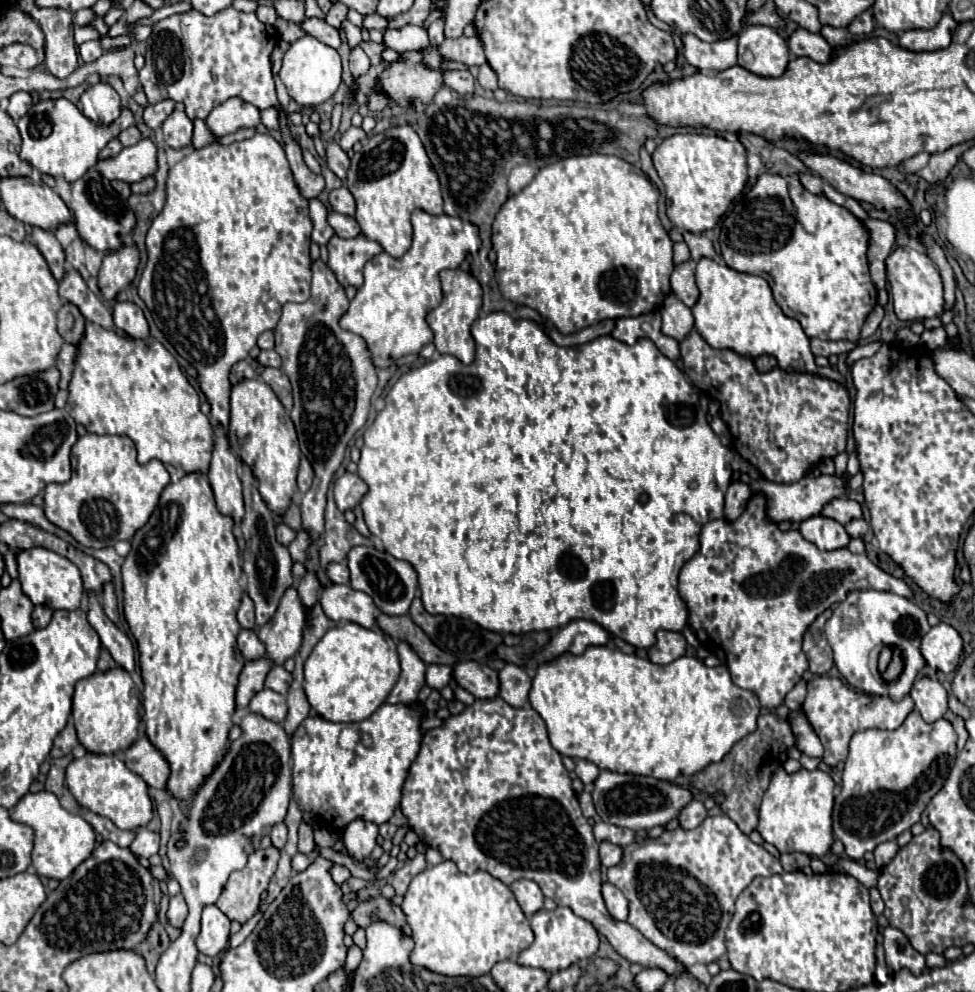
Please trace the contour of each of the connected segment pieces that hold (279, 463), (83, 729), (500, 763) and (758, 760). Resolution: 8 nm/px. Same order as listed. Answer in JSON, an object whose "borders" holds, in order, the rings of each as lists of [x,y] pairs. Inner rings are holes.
{"borders":[[[[242,379],[232,385],[228,438],[233,452],[250,465],[258,477],[260,493],[266,505],[282,515],[292,503],[296,491],[296,471],[300,463],[300,447],[290,415],[274,397],[274,391],[260,379]]],[[[114,667],[78,681],[72,697],[72,721],[80,743],[88,751],[116,753],[128,749],[136,741],[140,725],[140,691],[136,691],[130,673]]],[[[502,697],[476,699],[462,713],[450,715],[440,727],[426,731],[402,785],[400,809],[422,843],[438,849],[444,859],[454,861],[462,873],[488,871],[506,885],[518,879],[532,879],[556,905],[570,907],[578,917],[592,923],[624,959],[644,967],[660,967],[668,975],[682,969],[682,963],[646,941],[640,931],[608,913],[600,893],[598,843],[580,811],[562,757],[550,745],[546,723],[530,705],[516,709]]],[[[760,715],[758,729],[748,737],[740,739],[730,753],[720,761],[720,793],[724,793],[722,811],[742,829],[742,833],[750,835],[752,829],[758,825],[758,807],[760,799],[770,783],[774,771],[786,761],[786,753],[794,747],[794,735],[790,731],[790,723],[786,719],[778,719],[776,715]],[[758,799],[758,805],[756,805]]]]}

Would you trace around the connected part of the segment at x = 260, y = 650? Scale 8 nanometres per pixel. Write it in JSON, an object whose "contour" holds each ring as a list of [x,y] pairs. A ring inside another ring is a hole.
{"contour":[[[242,629],[238,635],[238,647],[246,661],[254,661],[254,657],[262,657],[266,653],[266,647],[258,639],[256,629]]]}

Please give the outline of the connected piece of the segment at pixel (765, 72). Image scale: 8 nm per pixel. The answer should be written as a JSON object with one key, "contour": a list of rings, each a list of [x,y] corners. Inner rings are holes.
{"contour":[[[748,25],[738,37],[738,65],[762,77],[780,77],[788,65],[788,45],[772,27]]]}

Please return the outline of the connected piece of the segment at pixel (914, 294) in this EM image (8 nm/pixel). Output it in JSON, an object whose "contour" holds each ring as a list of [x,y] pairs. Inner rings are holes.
{"contour":[[[904,245],[896,247],[888,257],[886,257],[886,277],[890,283],[890,293],[894,301],[894,313],[900,321],[924,321],[928,317],[938,317],[944,311],[944,289],[942,289],[942,279],[932,263],[932,259],[914,245]]]}

